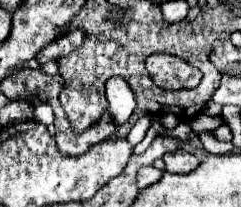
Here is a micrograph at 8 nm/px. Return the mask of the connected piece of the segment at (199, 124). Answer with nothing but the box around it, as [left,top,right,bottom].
[188,113,221,134]

